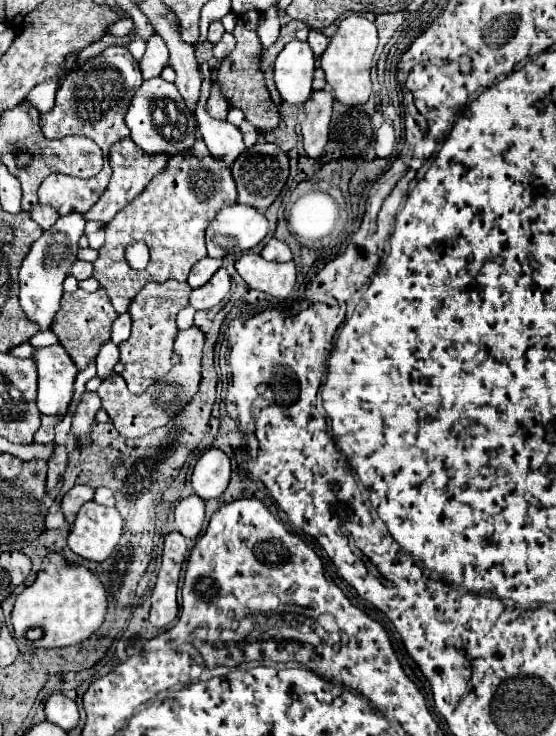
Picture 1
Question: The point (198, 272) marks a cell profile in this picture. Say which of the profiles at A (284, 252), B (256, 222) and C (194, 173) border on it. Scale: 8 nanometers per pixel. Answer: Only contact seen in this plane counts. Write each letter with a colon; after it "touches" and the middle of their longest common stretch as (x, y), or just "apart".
A: apart
B: touches (214, 257)
C: touches (193, 266)

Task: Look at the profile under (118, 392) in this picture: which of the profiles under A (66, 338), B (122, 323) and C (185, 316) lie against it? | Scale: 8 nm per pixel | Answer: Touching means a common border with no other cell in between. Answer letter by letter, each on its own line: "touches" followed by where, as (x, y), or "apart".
A: apart
B: apart
C: touches (186, 328)

